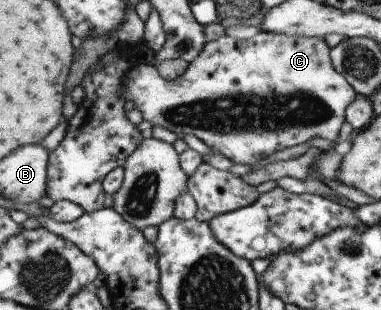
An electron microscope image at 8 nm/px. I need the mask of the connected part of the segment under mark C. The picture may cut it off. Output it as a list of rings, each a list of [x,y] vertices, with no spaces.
[[[261,32],[250,39],[224,35],[209,41],[203,54],[191,63],[184,76],[166,80],[157,64],[136,66],[122,84],[122,96],[135,102],[145,120],[178,134],[194,134],[210,148],[216,148],[234,163],[255,165],[270,155],[304,144],[312,138],[340,141],[342,126],[348,122],[350,104],[359,92],[347,76],[336,70],[332,49],[325,38],[288,36]]]

